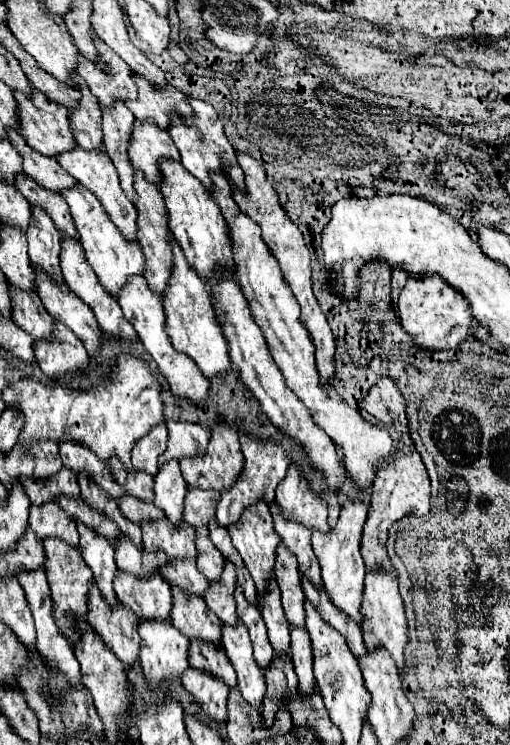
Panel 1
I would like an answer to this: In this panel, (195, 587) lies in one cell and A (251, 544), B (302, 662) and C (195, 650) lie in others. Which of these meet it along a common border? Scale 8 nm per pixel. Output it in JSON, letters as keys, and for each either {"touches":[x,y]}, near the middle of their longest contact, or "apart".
{"A":"apart","B":"apart","C":"apart"}

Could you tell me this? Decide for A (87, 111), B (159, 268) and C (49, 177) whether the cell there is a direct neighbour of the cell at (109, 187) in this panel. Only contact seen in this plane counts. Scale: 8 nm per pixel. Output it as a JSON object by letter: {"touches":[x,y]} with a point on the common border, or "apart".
{"A":{"touches":[89,149]},"B":{"touches":[136,221]},"C":{"touches":[66,169]}}

